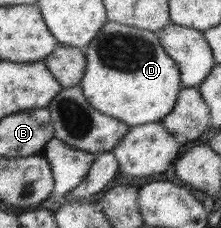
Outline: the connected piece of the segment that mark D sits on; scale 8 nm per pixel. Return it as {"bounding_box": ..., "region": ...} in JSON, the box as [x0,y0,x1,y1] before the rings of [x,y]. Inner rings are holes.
{"bounding_box":[81,21,183,127],"region":[[[108,21],[85,53],[88,66],[81,87],[88,101],[103,114],[113,115],[113,118],[119,118],[121,122],[133,127],[162,121],[176,108],[180,91],[183,89],[180,67],[164,49],[157,34],[153,34],[151,30]]]}

